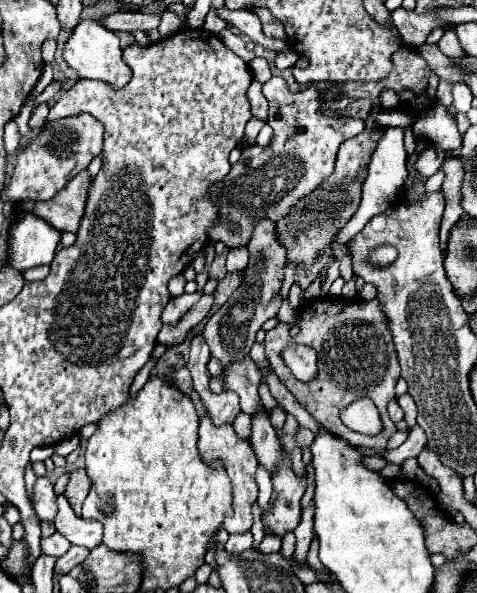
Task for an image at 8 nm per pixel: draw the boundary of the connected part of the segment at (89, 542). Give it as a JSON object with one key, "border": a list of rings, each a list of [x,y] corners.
{"border":[[[65,496],[57,498],[57,506],[59,506],[59,512],[53,522],[59,534],[63,534],[71,544],[85,546],[89,550],[101,544],[101,534],[103,534],[101,522],[91,522],[75,516]]]}

